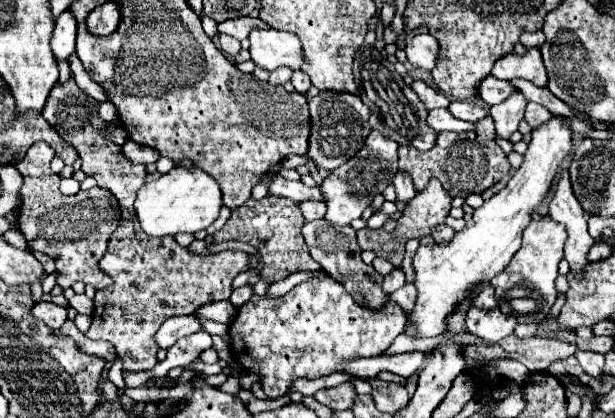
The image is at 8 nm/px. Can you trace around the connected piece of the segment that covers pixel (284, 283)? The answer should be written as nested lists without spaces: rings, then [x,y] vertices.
[[[317,270],[317,272],[295,272],[295,274],[289,274],[287,278],[283,278],[283,280],[277,280],[277,282],[273,282],[271,286],[269,286],[269,290],[267,290],[267,294],[269,296],[283,296],[283,294],[287,294],[295,284],[299,284],[299,282],[305,282],[305,280],[309,280],[309,278],[317,278],[317,276],[329,276],[329,274],[325,274],[323,270]]]

